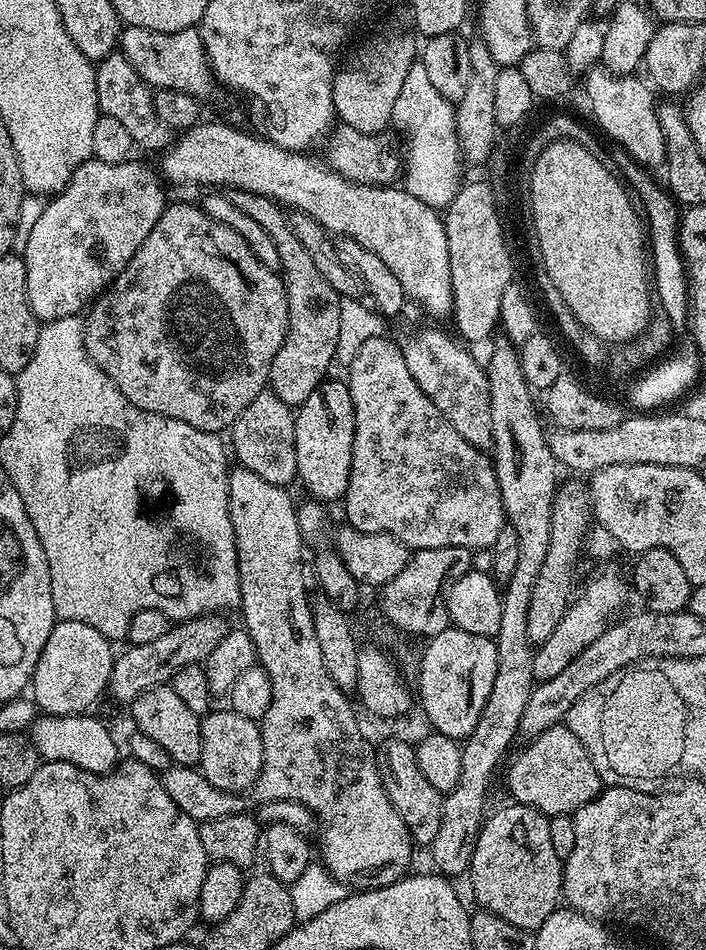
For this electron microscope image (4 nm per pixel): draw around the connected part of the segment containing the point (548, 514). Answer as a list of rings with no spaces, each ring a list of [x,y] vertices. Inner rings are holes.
[[[500,338],[485,363],[487,385],[490,386],[490,416],[492,432],[492,461],[498,478],[499,493],[507,523],[518,530],[518,563],[502,592],[502,623],[495,636],[498,650],[498,670],[494,674],[494,690],[486,698],[478,726],[463,741],[462,772],[458,784],[444,797],[442,826],[438,838],[430,845],[432,860],[439,871],[449,878],[463,877],[472,862],[476,835],[486,819],[484,803],[492,784],[492,770],[505,754],[512,738],[520,732],[526,702],[534,687],[532,662],[534,645],[526,638],[526,613],[530,611],[530,594],[546,558],[552,525],[553,498],[558,491],[556,474],[559,465],[548,446],[547,431],[542,426],[539,405],[534,402],[533,389],[525,382],[520,357],[515,345]]]

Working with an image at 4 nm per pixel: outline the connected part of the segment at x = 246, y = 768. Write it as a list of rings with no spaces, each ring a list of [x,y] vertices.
[[[227,707],[224,708],[218,709],[217,712],[216,709],[209,710],[201,719],[202,754],[198,768],[218,790],[244,794],[255,785],[257,778],[260,777],[264,761],[262,734],[257,721],[233,712]]]

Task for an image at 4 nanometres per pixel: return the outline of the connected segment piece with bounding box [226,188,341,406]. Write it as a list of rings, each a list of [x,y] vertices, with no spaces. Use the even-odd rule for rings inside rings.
[[[237,188],[227,189],[226,195],[230,202],[234,202],[234,206],[238,206],[238,210],[250,214],[250,218],[254,218],[254,222],[258,222],[258,226],[270,234],[274,246],[278,246],[279,271],[288,295],[288,333],[278,354],[274,354],[268,383],[270,390],[278,394],[282,402],[293,406],[302,405],[306,398],[310,398],[310,394],[314,394],[317,386],[324,383],[329,375],[328,367],[333,367],[336,359],[341,295],[331,288],[319,272],[313,254],[299,240],[295,227],[284,221],[285,209],[281,205],[262,194],[250,194]]]

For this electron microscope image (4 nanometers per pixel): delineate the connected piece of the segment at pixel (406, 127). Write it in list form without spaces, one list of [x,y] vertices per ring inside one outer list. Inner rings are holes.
[[[416,58],[411,61],[406,70],[406,78],[402,78],[402,90],[398,90],[394,110],[392,111],[392,124],[404,131],[404,140],[408,143],[408,153],[402,156],[402,187],[405,192],[414,194],[418,202],[426,202],[426,206],[437,210],[447,209],[448,205],[460,191],[460,164],[462,157],[458,146],[458,134],[456,133],[456,109],[453,104],[442,94],[438,94],[437,88],[430,82],[426,75],[426,66],[423,59]]]

